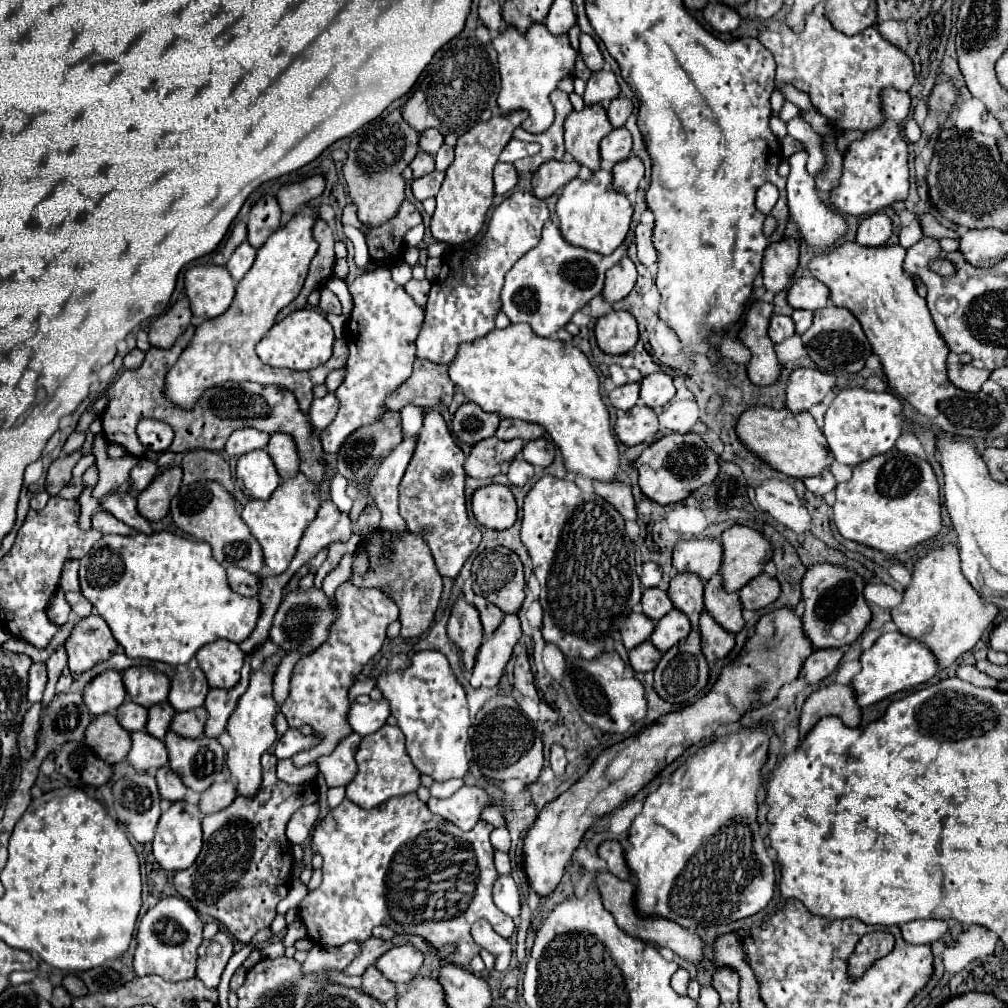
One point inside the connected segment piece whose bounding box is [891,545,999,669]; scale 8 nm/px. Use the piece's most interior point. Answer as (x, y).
(939, 608)

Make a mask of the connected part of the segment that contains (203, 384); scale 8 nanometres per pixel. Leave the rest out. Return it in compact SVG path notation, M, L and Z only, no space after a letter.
M303 207L301 211L297 211L297 215L289 219L287 225L281 225L279 231L275 231L257 251L253 267L237 283L237 293L231 307L223 315L203 321L201 325L195 327L195 335L189 347L181 353L181 359L177 359L177 363L165 375L163 393L175 407L189 411L197 405L197 401L203 397L207 389L219 387L227 381L255 381L261 385L279 385L289 389L299 401L301 411L307 413L313 401L313 387L321 385L331 371L341 369L345 365L347 361L345 339L337 339L333 343L333 355L327 363L309 371L273 369L265 365L255 353L255 345L259 343L261 337L265 337L265 333L275 323L275 315L279 313L279 309L289 305L299 295L305 283L309 263L317 253L317 243L311 235L313 227L311 213L313 211L309 211L309 207Z

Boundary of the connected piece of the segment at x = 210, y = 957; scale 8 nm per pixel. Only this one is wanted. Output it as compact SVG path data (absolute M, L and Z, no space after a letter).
M217 931L215 937L205 939L199 945L197 959L197 979L201 979L207 987L217 987L221 973L233 955L233 941L227 933Z

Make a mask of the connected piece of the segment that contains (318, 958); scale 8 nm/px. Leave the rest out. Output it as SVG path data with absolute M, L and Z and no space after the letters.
M347 943L343 947L321 947L315 945L305 963L303 963L303 973L319 973L319 971L343 971L351 959L359 955L359 943Z

